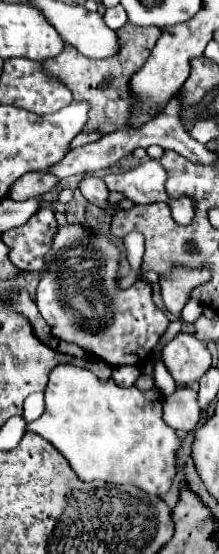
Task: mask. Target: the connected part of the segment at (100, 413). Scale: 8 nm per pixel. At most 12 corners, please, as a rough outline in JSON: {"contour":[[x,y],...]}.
{"contour":[[57,365],[47,439],[83,481],[165,495],[181,439],[161,393]]}

